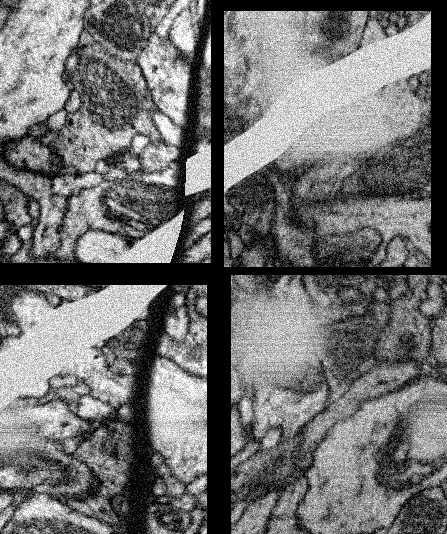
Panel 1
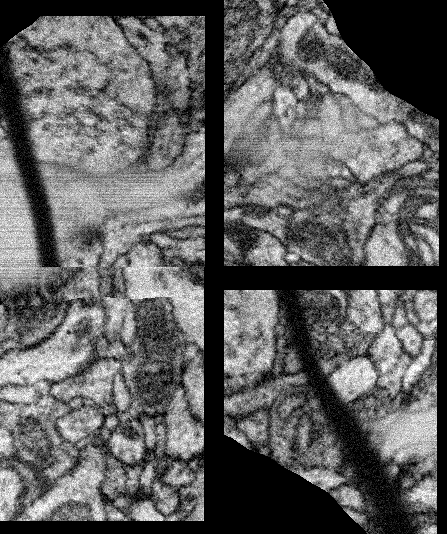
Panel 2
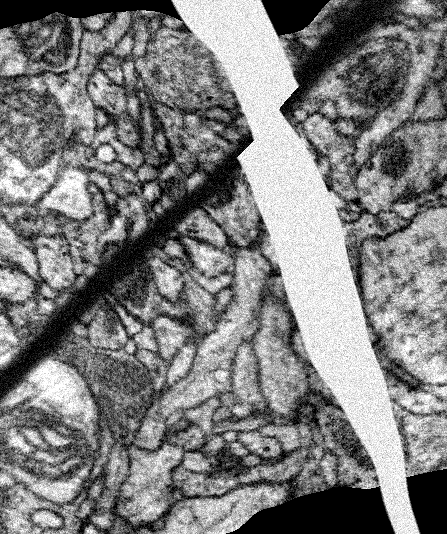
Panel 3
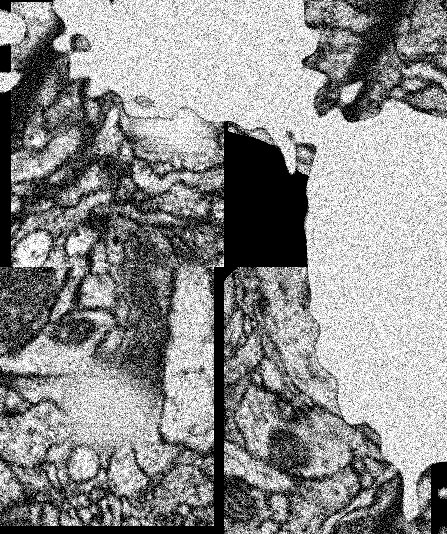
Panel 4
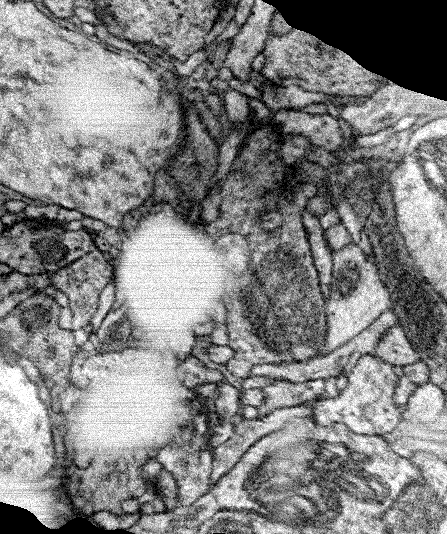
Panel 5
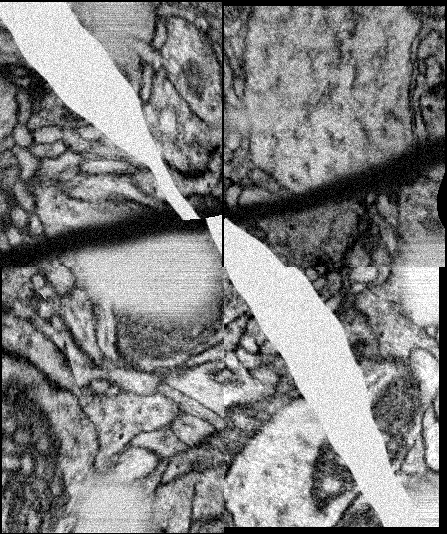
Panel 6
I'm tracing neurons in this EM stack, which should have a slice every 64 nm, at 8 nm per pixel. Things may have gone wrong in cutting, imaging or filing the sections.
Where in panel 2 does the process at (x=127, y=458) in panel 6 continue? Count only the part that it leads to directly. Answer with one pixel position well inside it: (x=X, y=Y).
(x=128, y=444)

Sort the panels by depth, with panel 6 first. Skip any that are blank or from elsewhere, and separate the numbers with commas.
6, 5, 4, 3, 2, 1

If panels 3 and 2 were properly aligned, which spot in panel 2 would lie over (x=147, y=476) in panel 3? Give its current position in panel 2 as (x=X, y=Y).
(x=376, y=155)

